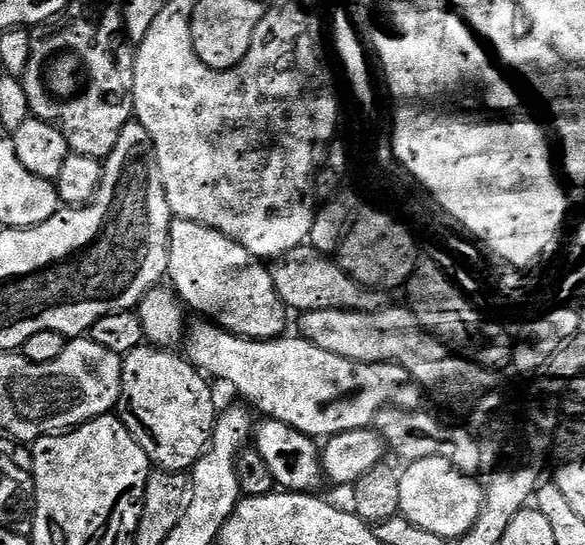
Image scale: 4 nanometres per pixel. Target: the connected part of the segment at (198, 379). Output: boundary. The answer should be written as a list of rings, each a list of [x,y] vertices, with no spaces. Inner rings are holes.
[[[142,344],[121,360],[121,395],[117,401],[116,413],[131,432],[131,436],[147,452],[150,463],[158,470],[192,471],[199,456],[209,448],[213,429],[217,423],[219,405],[213,399],[210,379],[202,374],[189,359],[169,348],[158,348]]]

